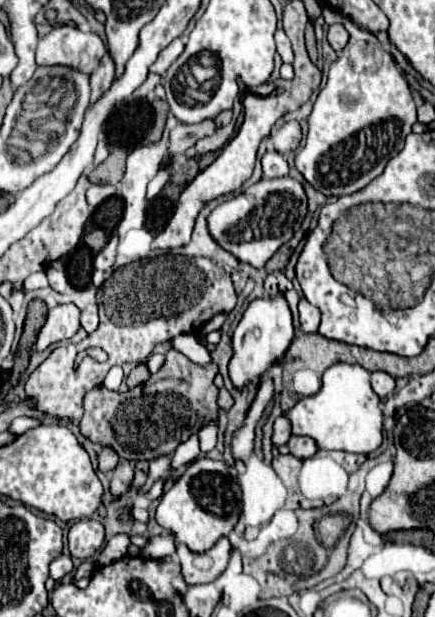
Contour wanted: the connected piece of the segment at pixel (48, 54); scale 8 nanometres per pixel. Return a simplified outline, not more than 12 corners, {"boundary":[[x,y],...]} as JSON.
{"boundary":[[58,26],[38,42],[38,66],[92,74],[106,54],[94,32]]}

